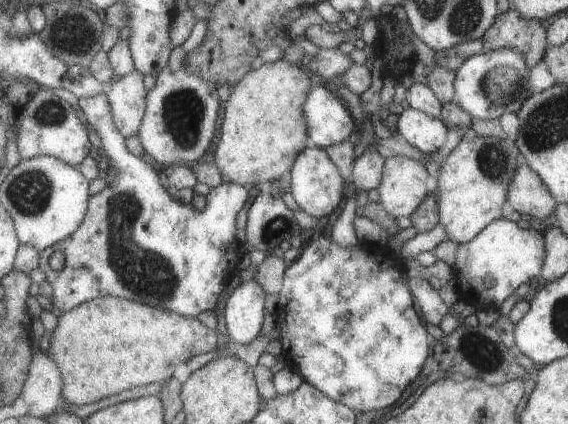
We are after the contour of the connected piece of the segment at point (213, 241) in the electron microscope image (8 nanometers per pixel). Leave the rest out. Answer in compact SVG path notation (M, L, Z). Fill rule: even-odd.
M100 93L90 98L81 98L78 100L80 111L82 112L86 122L91 125L101 138L102 148L110 158L111 179L108 188L105 188L102 192L90 197L89 211L85 216L85 222L82 226L68 239L56 243L54 246L46 248L41 252L40 268L46 273L47 280L50 282L53 289L53 303L62 312L74 310L77 306L80 306L86 301L97 299L107 296L119 296L120 298L128 300L134 300L138 302L146 302L146 304L154 305L156 308L167 308L172 312L177 312L179 315L187 317L195 317L204 312L204 310L214 309L216 300L218 300L218 294L222 290L222 280L224 276L232 276L234 274L234 268L236 268L236 262L238 260L238 247L232 244L232 232L234 232L234 218L238 214L238 210L242 208L242 204L248 200L248 187L237 185L232 182L220 183L218 186L209 189L209 193L205 196L206 205L204 211L197 211L192 207L191 203L181 202L175 200L168 194L168 190L162 186L160 182L159 171L154 170L150 164L144 162L142 158L132 154L132 151L127 147L127 138L118 130L113 115L113 108L109 101L108 93ZM54 252L61 252L65 257L64 268L61 271L56 271L50 266L50 258Z

